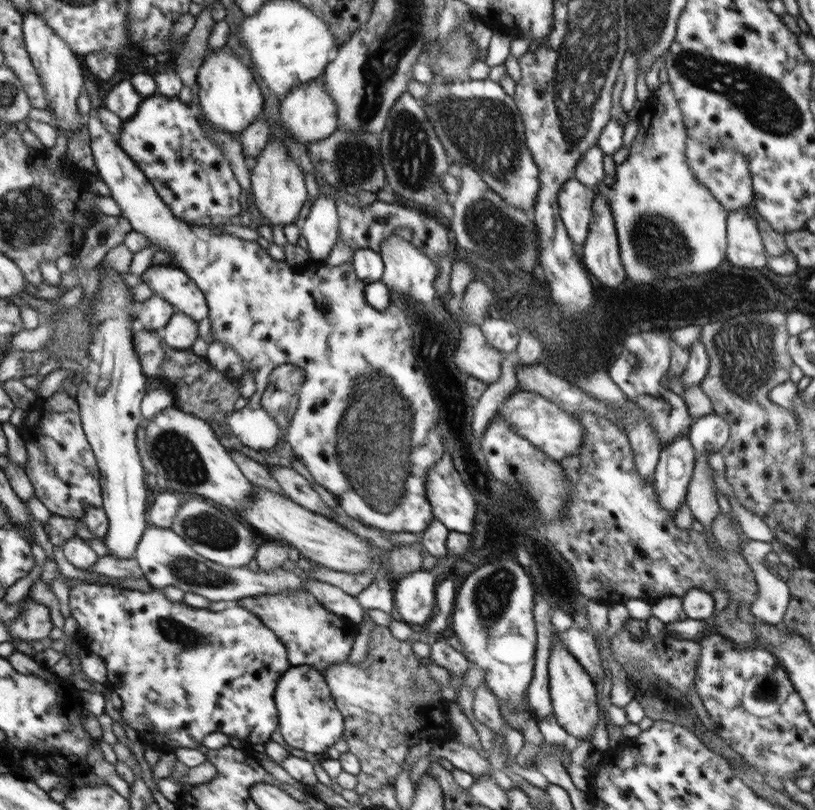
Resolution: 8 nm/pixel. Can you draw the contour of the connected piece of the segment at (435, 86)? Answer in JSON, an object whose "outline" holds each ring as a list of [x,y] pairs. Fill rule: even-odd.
{"outline":[[[468,78],[447,85],[435,80],[428,82],[427,87],[428,94],[420,103],[426,116],[433,121],[436,136],[440,134],[440,142],[450,159],[475,170],[508,206],[524,209],[533,219],[540,188],[539,168],[527,149],[523,119],[513,96],[508,96],[500,83],[489,78]]]}

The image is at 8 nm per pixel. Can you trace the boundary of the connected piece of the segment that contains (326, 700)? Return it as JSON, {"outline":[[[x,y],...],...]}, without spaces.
{"outline":[[[308,665],[291,666],[274,693],[279,718],[279,730],[290,746],[321,755],[343,736],[343,716],[335,705],[323,674]]]}

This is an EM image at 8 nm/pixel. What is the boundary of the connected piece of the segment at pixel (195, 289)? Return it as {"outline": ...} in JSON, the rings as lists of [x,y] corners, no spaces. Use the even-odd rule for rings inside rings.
{"outline":[[[152,264],[141,276],[153,294],[166,300],[177,312],[188,315],[198,323],[210,314],[202,289],[182,268]]]}

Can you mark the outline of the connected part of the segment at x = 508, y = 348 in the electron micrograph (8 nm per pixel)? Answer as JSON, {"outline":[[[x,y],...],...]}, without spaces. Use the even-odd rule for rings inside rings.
{"outline":[[[488,317],[479,326],[485,339],[498,350],[507,354],[517,349],[520,329],[516,324],[503,319]]]}

